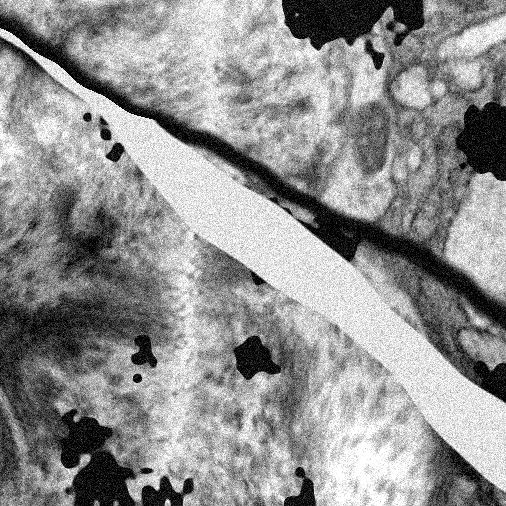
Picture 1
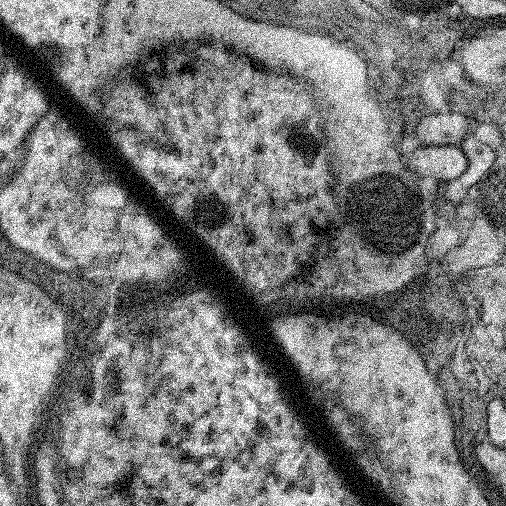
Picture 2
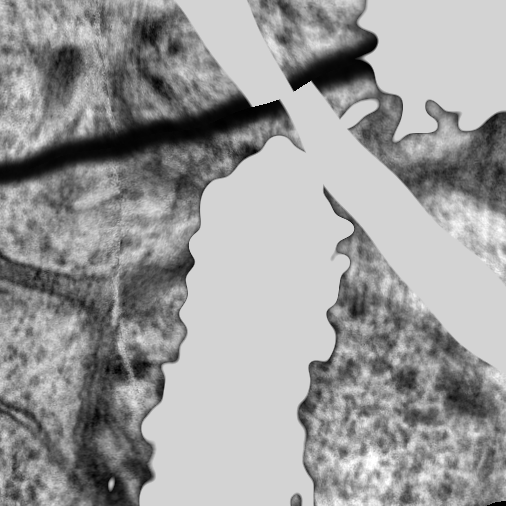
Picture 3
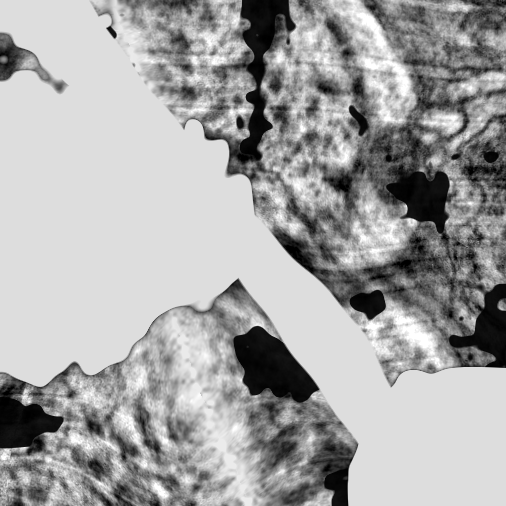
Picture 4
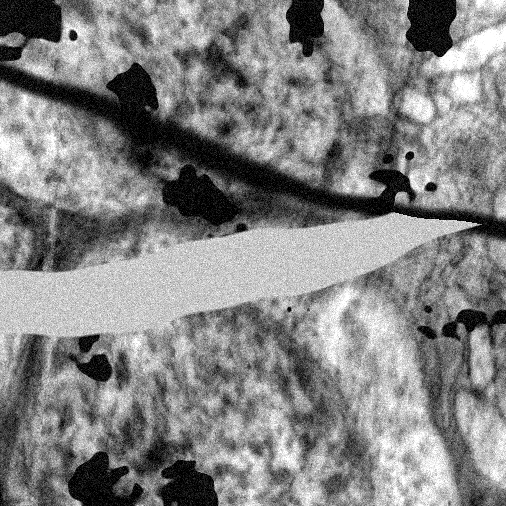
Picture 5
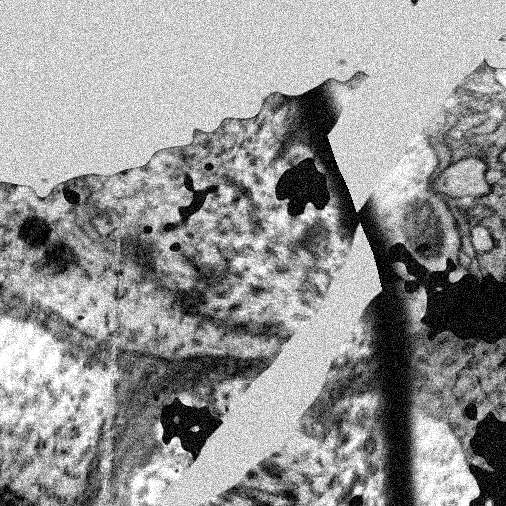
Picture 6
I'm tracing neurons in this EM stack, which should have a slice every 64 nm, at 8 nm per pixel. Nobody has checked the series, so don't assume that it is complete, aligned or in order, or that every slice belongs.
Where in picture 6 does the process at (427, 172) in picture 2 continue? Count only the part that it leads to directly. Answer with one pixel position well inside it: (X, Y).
(461, 179)

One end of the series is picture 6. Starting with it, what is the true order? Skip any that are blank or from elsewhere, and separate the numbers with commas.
6, 1, 5, 4, 3, 2

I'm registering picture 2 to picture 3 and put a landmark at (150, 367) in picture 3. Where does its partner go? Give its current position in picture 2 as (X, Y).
(120, 396)

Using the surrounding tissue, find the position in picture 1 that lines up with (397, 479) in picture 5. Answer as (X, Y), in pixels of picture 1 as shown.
(364, 464)

